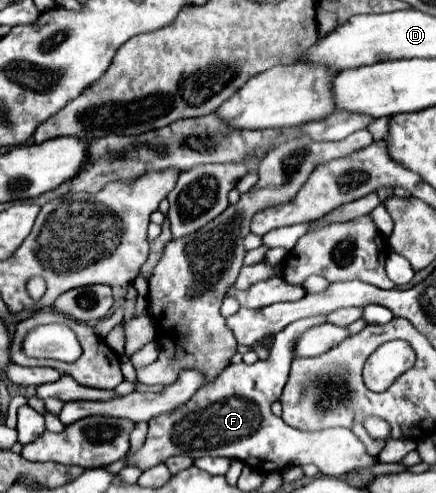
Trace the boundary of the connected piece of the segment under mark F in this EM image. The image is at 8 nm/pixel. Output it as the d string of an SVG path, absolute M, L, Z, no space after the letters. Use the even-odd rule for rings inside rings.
M310 316L292 322L274 336L270 356L254 364L230 364L212 384L202 386L184 406L160 414L150 420L150 430L144 446L130 458L130 464L146 470L170 456L188 454L190 458L224 456L238 458L254 470L268 474L292 464L314 464L326 476L342 476L354 468L372 466L376 458L370 456L364 444L344 428L328 428L320 432L302 432L290 428L282 418L274 416L270 406L280 398L288 378L290 364L294 360L294 340L314 326L326 322L326 316Z

